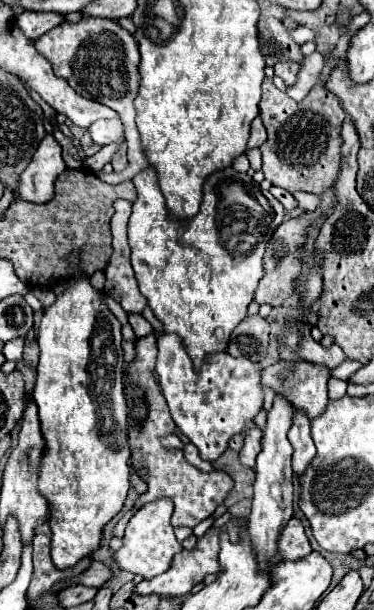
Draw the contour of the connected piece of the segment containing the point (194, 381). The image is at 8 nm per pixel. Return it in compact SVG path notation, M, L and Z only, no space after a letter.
M163 333L157 347L157 373L175 425L199 449L201 459L211 463L217 461L229 449L229 439L243 431L263 407L261 367L247 357L215 353L207 357L201 371L195 373L193 363L177 335Z

